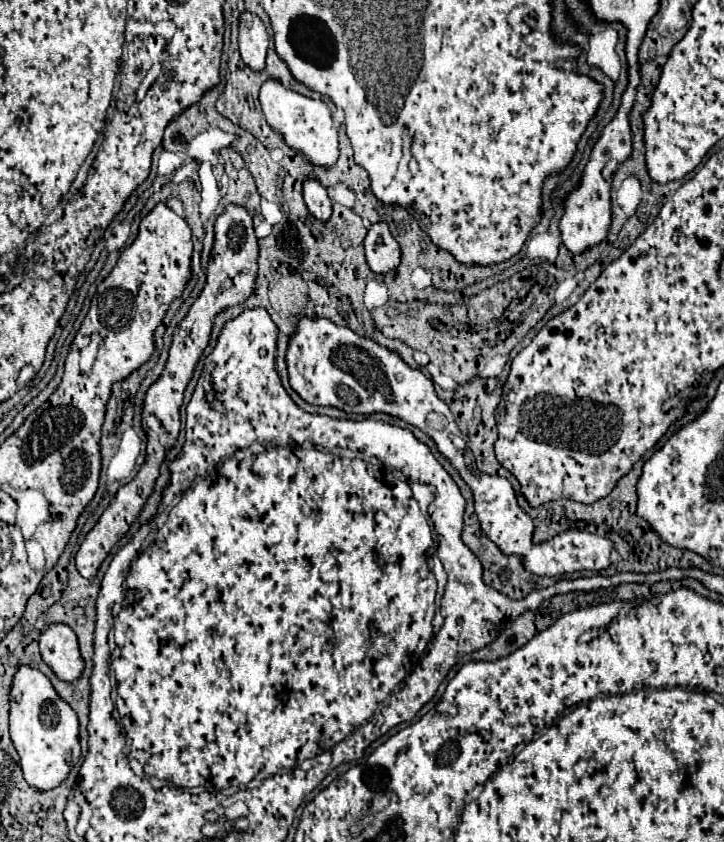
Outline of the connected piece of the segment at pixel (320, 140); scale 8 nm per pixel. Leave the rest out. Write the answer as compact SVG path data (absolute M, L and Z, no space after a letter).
M269 78L259 90L259 102L267 122L273 126L273 130L283 134L285 142L291 148L303 152L313 164L319 166L333 166L337 162L337 130L333 126L331 112L323 100L307 98L299 92L285 88L277 78Z

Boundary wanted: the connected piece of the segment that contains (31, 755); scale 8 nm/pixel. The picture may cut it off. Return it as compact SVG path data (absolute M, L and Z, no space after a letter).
M31 666L17 668L11 686L9 726L27 784L37 790L51 790L59 786L79 760L79 720L75 710L57 696L49 678L41 670Z

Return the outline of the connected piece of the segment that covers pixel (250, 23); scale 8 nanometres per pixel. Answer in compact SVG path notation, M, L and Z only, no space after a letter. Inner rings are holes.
M245 10L239 18L239 50L241 50L243 62L249 68L263 70L267 42L269 42L269 36L261 18Z

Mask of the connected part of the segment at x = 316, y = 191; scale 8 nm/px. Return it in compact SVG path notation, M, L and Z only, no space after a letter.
M307 178L303 182L303 194L305 194L305 204L309 208L309 212L317 218L317 220L329 220L331 216L331 200L327 196L327 188L321 186L319 180L315 178Z

